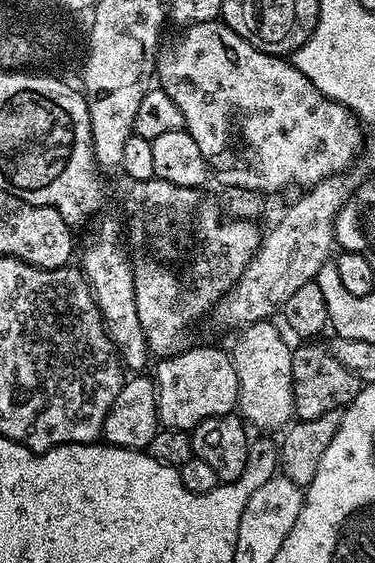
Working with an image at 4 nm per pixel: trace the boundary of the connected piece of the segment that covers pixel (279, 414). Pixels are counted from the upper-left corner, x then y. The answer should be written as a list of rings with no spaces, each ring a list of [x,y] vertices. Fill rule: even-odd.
[[[265,321],[265,322],[258,322],[253,323],[250,326],[245,326],[241,328],[240,334],[242,335],[239,337],[238,340],[235,341],[234,347],[232,346],[232,358],[234,364],[236,365],[236,377],[238,378],[238,406],[237,410],[240,412],[243,420],[247,424],[253,425],[255,423],[258,427],[263,427],[263,432],[266,433],[274,433],[270,431],[274,431],[279,427],[279,429],[285,428],[287,424],[291,422],[295,418],[294,413],[294,389],[292,385],[292,357],[294,356],[294,352],[292,350],[291,344],[286,344],[286,339],[284,336],[278,332],[278,327],[274,324],[274,321]]]

